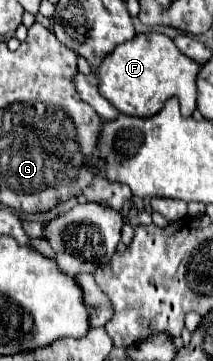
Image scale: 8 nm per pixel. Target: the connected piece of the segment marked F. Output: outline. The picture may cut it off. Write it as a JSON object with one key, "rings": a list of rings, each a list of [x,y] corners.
{"rings":[[[137,33],[131,41],[117,45],[93,71],[99,81],[99,93],[115,105],[119,113],[151,117],[161,111],[169,97],[177,97],[181,113],[189,117],[197,107],[197,63],[175,49],[173,39],[163,33]]]}

